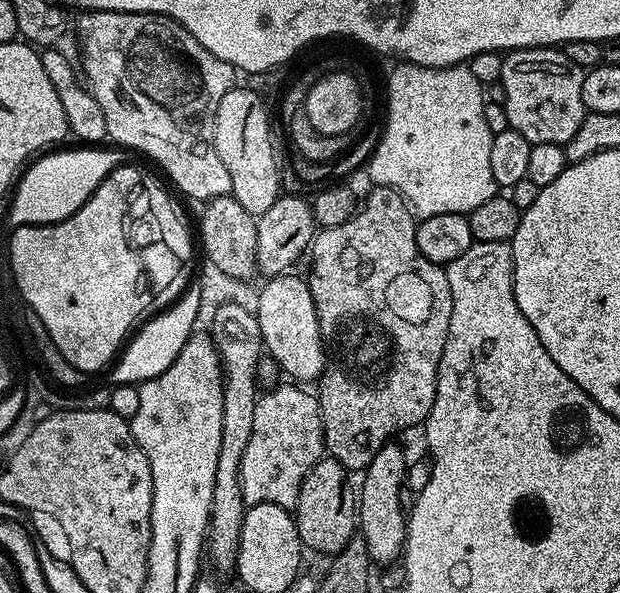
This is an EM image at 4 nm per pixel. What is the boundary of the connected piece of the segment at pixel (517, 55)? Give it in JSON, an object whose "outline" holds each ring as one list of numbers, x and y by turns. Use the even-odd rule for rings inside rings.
{"outline":[[527,47,523,51,508,52,503,58,501,83,507,93,504,108,510,128,523,133,532,144,563,145,571,141,587,113,583,105,584,76,585,71,561,49]]}

